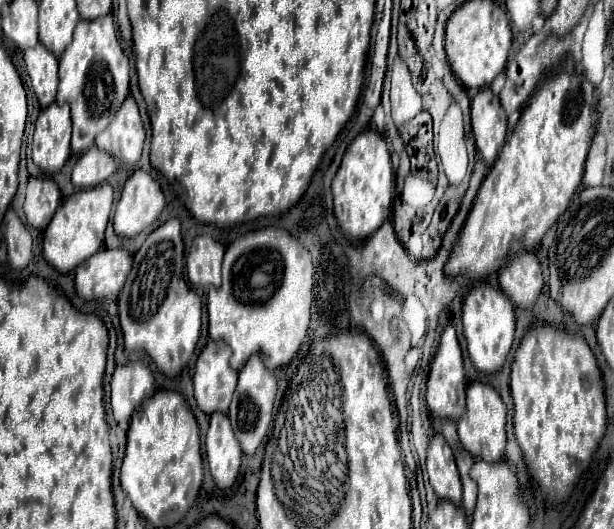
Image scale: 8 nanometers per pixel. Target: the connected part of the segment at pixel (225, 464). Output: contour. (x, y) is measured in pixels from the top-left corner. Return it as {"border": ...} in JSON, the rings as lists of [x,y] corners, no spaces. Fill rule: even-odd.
{"border":[[[224,413],[210,415],[210,429],[206,435],[206,459],[214,483],[220,489],[232,487],[238,477],[242,451]]]}

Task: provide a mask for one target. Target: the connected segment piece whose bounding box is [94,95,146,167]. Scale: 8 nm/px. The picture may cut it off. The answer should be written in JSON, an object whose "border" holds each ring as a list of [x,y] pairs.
{"border":[[[128,95],[118,109],[118,115],[110,121],[110,127],[106,127],[106,131],[102,131],[102,135],[98,135],[94,143],[100,149],[116,155],[120,165],[132,167],[140,159],[144,137],[146,131],[140,119],[138,105],[132,95]]]}

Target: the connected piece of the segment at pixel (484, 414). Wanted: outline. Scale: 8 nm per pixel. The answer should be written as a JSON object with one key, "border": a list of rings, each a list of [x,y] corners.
{"border":[[[470,383],[466,389],[466,411],[458,419],[458,437],[466,451],[474,457],[482,457],[486,461],[500,461],[504,459],[504,445],[506,445],[506,407],[500,395],[486,383]]]}

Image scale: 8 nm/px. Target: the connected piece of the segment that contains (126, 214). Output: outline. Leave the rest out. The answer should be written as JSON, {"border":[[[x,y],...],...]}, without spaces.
{"border":[[[136,169],[120,195],[114,213],[114,231],[122,237],[134,237],[156,221],[164,207],[164,193],[160,183],[144,169]]]}

